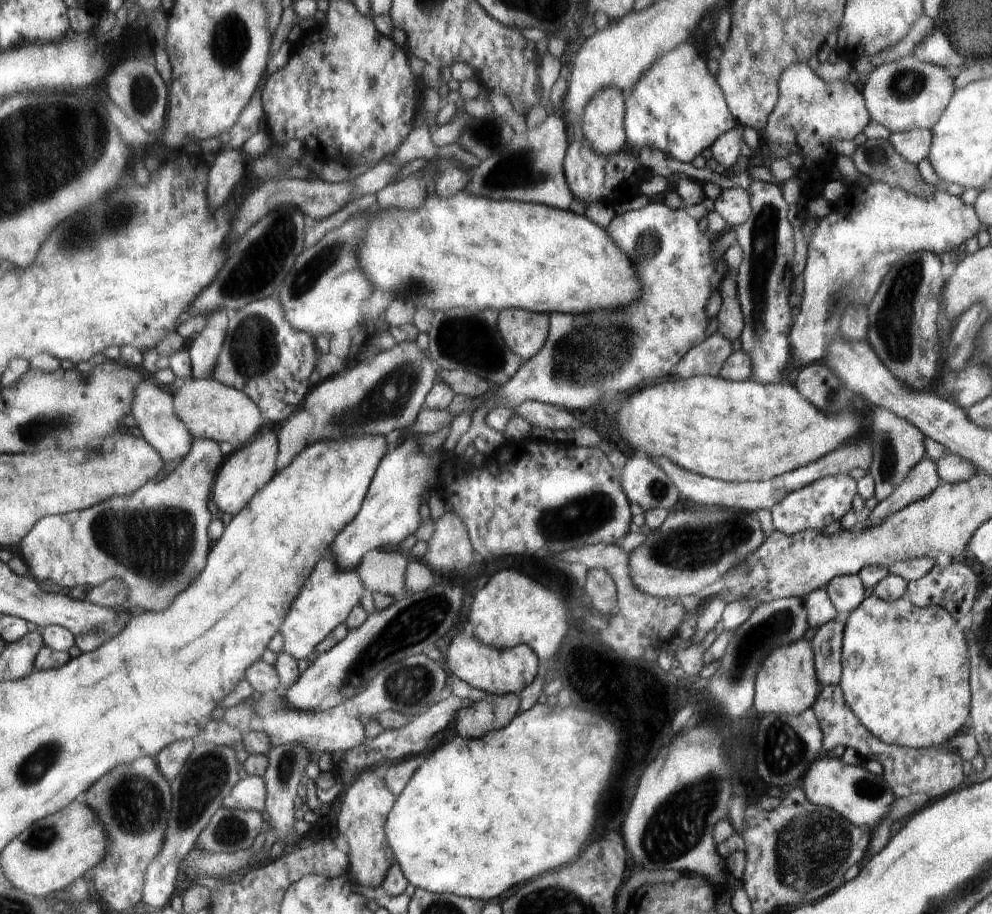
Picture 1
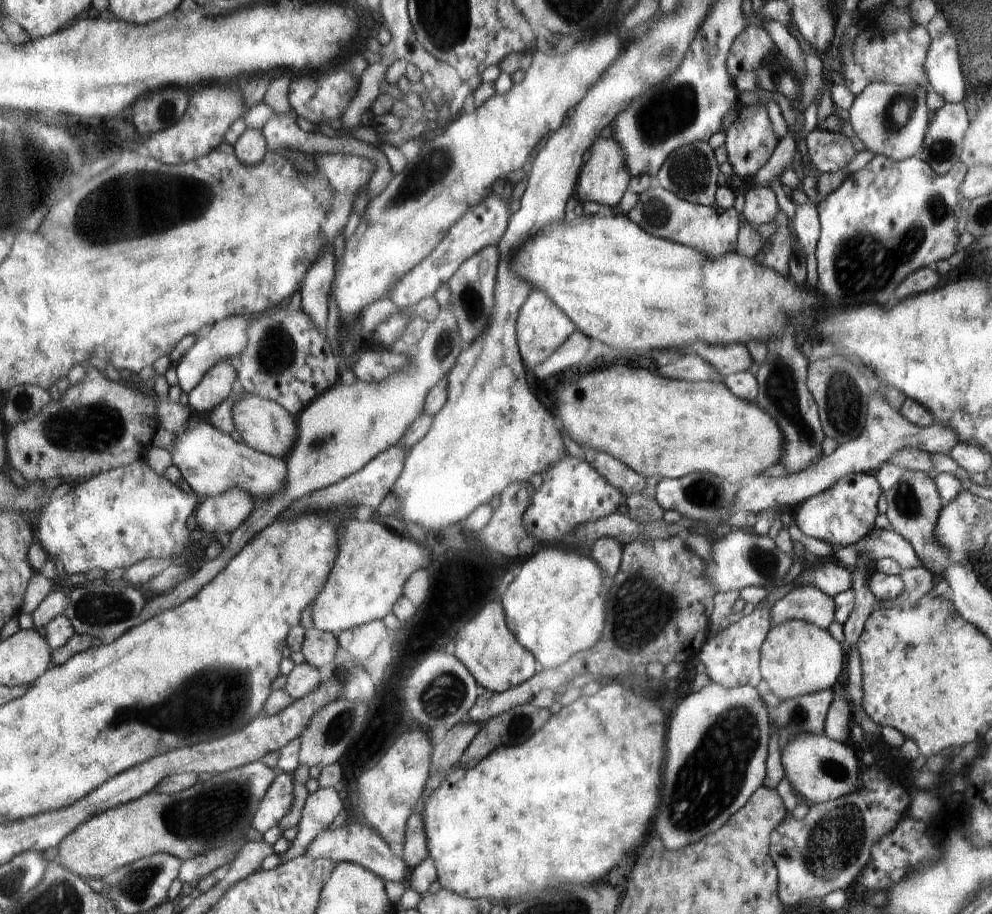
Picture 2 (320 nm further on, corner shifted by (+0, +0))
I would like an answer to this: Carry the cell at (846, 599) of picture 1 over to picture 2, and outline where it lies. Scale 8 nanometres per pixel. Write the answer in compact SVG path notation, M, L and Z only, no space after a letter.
M834 562L807 563L803 578L828 596L835 597L853 588L853 574Z

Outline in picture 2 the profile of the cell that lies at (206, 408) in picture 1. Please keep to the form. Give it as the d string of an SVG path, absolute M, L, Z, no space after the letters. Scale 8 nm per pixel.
M244 393L240 398L234 405L234 424L242 440L248 446L254 447L254 450L285 459L296 442L296 420L294 420L296 416L292 416L277 402L258 395Z

